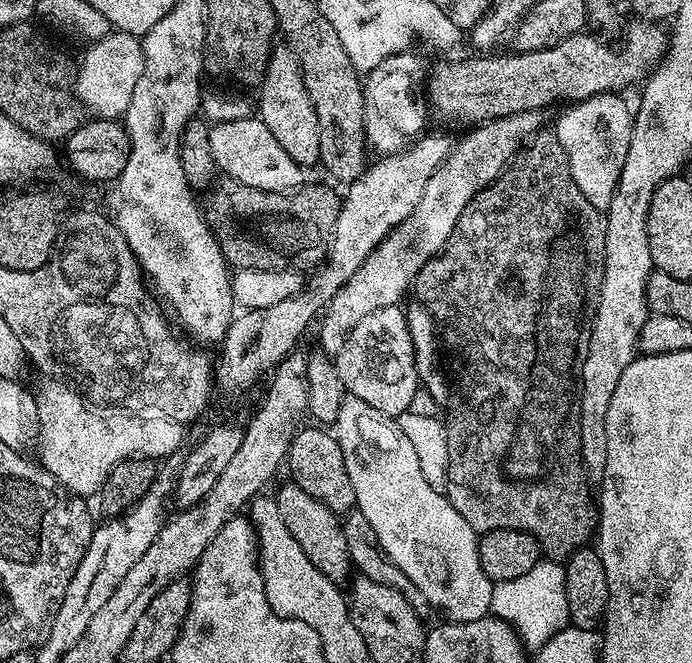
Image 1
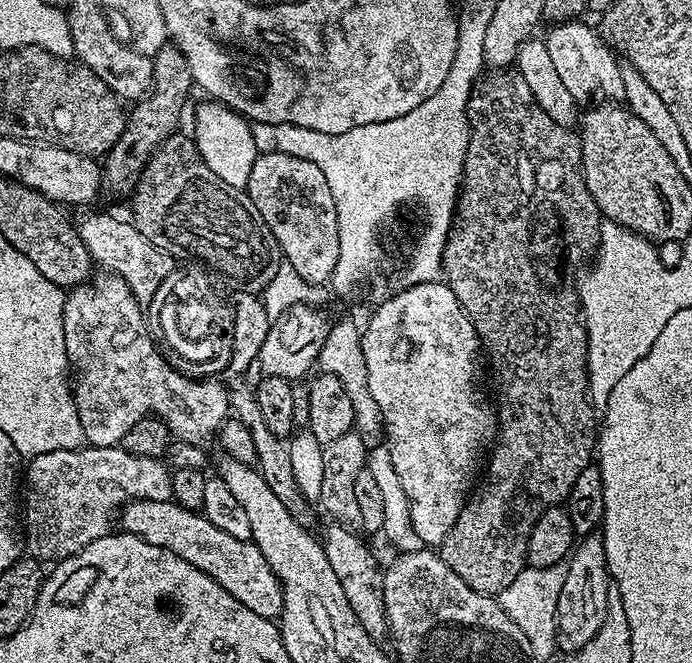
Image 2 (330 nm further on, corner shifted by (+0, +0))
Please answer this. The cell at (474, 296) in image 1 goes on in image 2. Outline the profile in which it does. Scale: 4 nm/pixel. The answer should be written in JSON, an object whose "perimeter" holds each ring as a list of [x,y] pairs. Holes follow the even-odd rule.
{"perimeter":[[[496,70],[483,77],[484,85],[477,87],[468,97],[468,149],[464,159],[464,173],[460,178],[460,195],[456,197],[456,214],[448,240],[444,243],[444,253],[440,259],[443,283],[457,296],[462,310],[469,316],[477,331],[479,339],[488,344],[487,352],[492,352],[492,364],[496,364],[496,376],[490,380],[491,387],[496,388],[496,400],[494,396],[494,411],[498,421],[496,438],[490,448],[490,455],[486,460],[486,471],[482,479],[475,485],[474,491],[469,495],[468,501],[462,506],[458,514],[458,522],[444,536],[439,544],[440,556],[470,586],[479,592],[485,592],[488,596],[496,596],[498,586],[503,586],[514,579],[524,567],[528,555],[526,546],[530,538],[530,530],[534,530],[534,522],[542,518],[546,510],[563,505],[568,499],[570,489],[578,474],[586,470],[586,466],[593,463],[594,449],[598,444],[598,420],[592,417],[592,406],[588,391],[588,335],[584,329],[584,322],[580,315],[580,302],[574,280],[568,277],[564,269],[564,256],[572,260],[580,260],[583,256],[591,257],[597,244],[600,243],[600,226],[602,217],[594,198],[590,198],[590,190],[586,190],[586,178],[582,174],[580,165],[580,138],[569,129],[558,126],[542,106],[530,94],[530,86],[515,70]]]}

